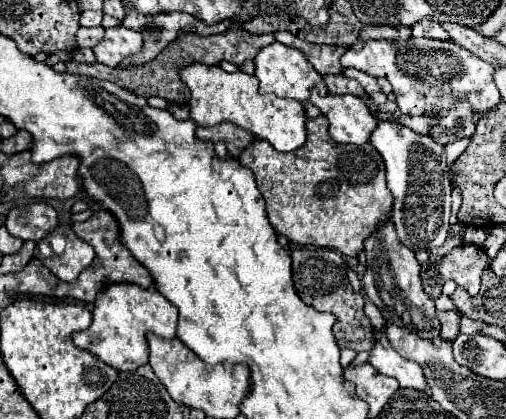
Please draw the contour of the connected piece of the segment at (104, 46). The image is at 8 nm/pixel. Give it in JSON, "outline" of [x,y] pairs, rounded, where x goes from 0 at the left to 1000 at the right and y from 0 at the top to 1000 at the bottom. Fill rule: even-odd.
{"outline":[[[221,64],[206,74],[206,93],[186,112],[186,131],[194,150],[213,160],[233,160],[237,146],[281,112],[281,79],[249,69],[249,64]]]}

